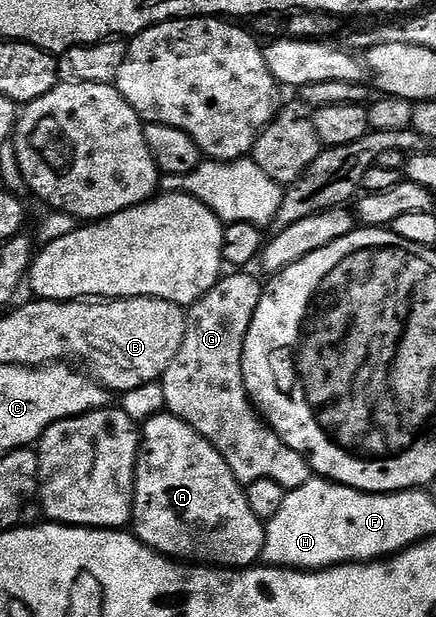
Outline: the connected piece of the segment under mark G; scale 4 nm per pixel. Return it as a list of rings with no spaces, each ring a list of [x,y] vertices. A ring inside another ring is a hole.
[[[235,270],[230,273],[232,276],[224,275],[201,299],[190,305],[185,316],[187,329],[181,346],[161,377],[163,400],[167,403],[166,411],[170,415],[193,426],[201,438],[208,440],[217,449],[240,484],[246,486],[258,480],[272,480],[284,490],[290,490],[312,480],[311,468],[304,456],[285,446],[282,438],[263,419],[256,405],[252,404],[247,387],[243,385],[243,347],[264,289],[258,278],[249,273],[247,270]]]

